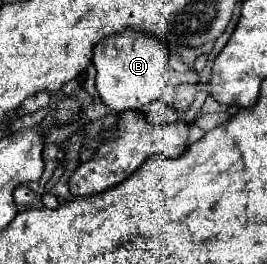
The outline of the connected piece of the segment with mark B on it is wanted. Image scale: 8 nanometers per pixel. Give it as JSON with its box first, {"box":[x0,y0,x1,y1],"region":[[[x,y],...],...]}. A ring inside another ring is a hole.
{"box":[93,32,169,112],"region":[[[119,32],[101,40],[95,46],[93,64],[97,68],[97,92],[111,110],[125,112],[137,110],[151,104],[153,100],[161,100],[167,84],[169,64],[167,64],[167,48],[155,36],[147,36],[145,32]]]}

